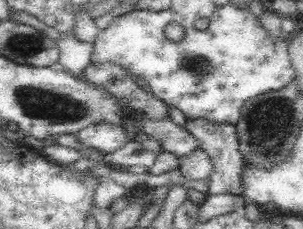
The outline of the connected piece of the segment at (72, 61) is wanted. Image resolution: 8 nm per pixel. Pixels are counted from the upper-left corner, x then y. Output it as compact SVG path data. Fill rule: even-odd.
M72 28L63 32L55 42L59 49L58 67L78 79L85 79L81 76L81 70L92 62L92 54L96 49L95 41L81 40Z

